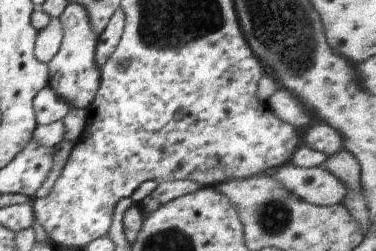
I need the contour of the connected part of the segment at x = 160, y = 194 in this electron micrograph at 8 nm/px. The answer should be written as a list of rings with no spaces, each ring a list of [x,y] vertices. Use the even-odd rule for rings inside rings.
[[[191,180],[161,182],[138,204],[138,207],[145,215],[149,215],[149,213],[153,213],[155,209],[159,209],[161,205],[165,205],[169,203],[169,201],[173,201],[173,199],[177,199],[183,195],[193,193],[202,187],[202,185]]]

